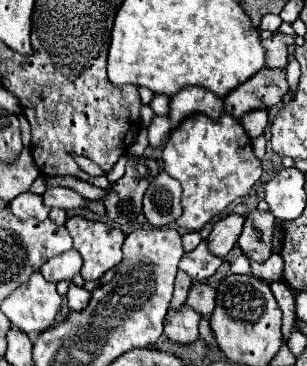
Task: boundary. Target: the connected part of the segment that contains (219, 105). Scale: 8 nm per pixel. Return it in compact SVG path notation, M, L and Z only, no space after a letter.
M183 88L181 92L177 92L171 98L171 112L169 118L173 122L173 128L179 126L179 122L183 118L187 118L189 114L201 112L205 116L209 116L213 122L219 120L219 116L225 112L223 100L215 94L211 94L205 88Z

